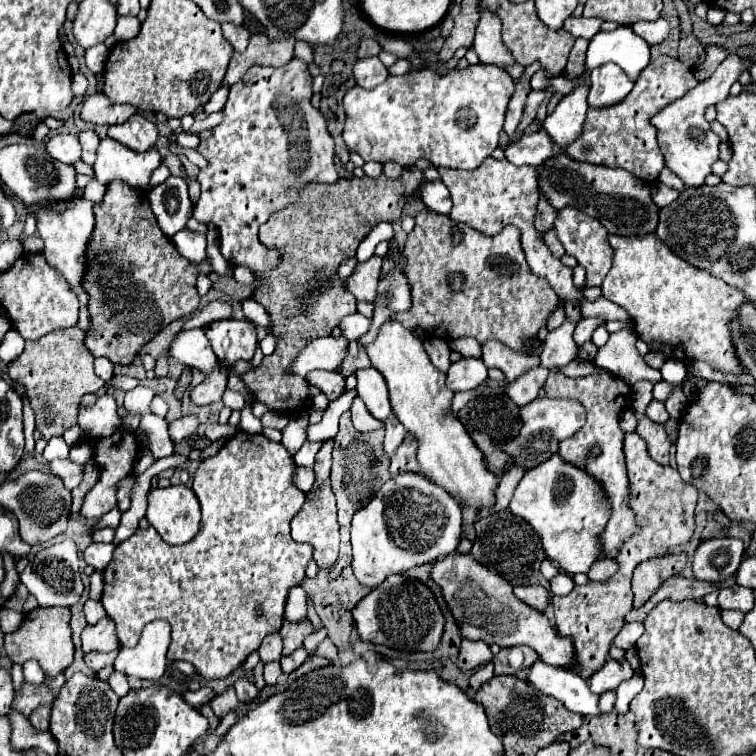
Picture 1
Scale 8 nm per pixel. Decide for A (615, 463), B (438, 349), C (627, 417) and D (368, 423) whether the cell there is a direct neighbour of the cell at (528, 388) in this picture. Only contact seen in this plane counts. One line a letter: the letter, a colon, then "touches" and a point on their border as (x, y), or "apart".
A: touches (547, 377)
B: apart
C: apart
D: apart

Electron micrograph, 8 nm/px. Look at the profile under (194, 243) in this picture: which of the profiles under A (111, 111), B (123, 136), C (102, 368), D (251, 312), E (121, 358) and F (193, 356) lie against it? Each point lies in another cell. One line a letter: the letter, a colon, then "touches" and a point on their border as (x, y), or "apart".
A: apart
B: apart
C: apart
D: apart
E: touches (185, 255)
F: apart

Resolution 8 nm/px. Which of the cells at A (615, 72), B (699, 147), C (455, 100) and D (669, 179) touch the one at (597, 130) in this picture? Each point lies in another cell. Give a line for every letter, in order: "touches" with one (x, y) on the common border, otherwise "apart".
A: touches (616, 102)
B: touches (655, 127)
C: apart
D: touches (659, 173)

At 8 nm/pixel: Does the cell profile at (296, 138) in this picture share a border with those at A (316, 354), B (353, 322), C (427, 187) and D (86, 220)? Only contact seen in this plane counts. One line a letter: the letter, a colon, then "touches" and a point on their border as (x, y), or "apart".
A: apart
B: apart
C: apart
D: apart

